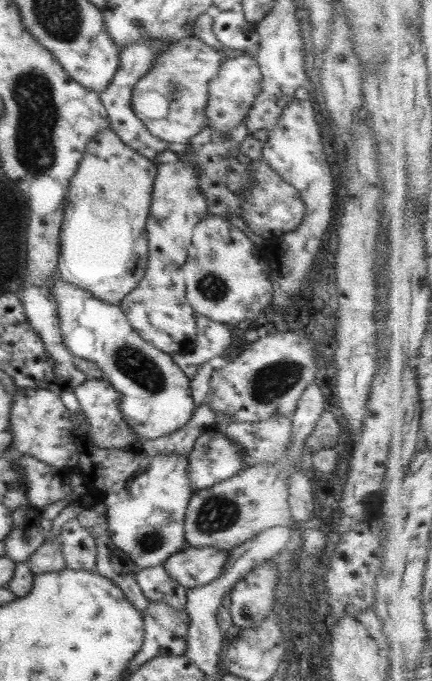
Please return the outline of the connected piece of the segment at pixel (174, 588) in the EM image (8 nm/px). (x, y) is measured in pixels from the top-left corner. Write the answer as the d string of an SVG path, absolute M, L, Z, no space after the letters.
M164 566L141 569L136 580L149 602L163 602L174 610L185 610L187 588L172 580Z

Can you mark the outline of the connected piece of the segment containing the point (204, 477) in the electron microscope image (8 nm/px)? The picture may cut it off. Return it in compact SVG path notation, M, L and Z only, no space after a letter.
M212 429L198 437L187 459L194 491L228 480L246 467L241 444Z

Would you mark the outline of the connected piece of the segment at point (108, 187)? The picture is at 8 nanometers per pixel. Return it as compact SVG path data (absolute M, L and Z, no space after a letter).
M110 128L86 143L62 204L64 217L57 264L62 281L114 306L137 288L148 262L146 223L156 175L153 161L126 146Z

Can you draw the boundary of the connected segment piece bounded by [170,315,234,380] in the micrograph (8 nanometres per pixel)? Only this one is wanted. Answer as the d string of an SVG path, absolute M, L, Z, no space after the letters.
M196 315L195 320L197 334L194 351L170 355L190 380L205 362L220 357L234 341L231 326L214 322L202 315Z

